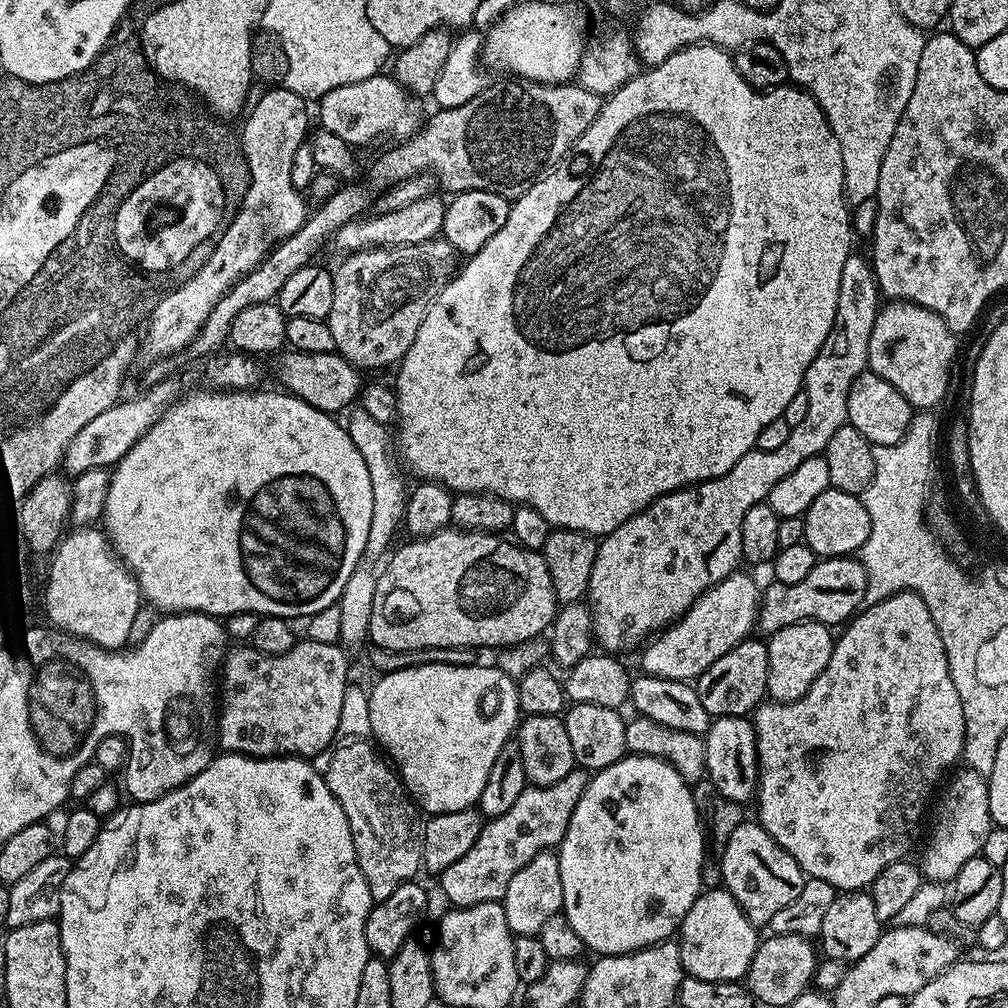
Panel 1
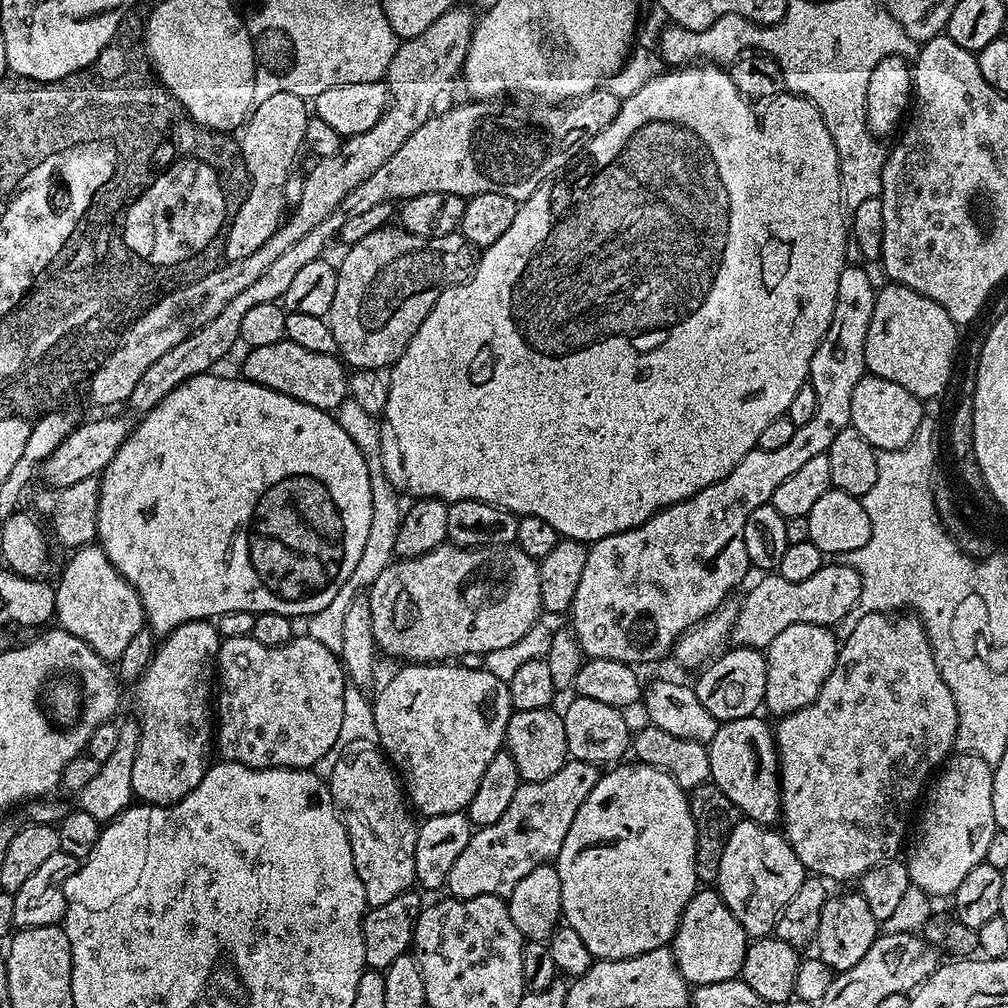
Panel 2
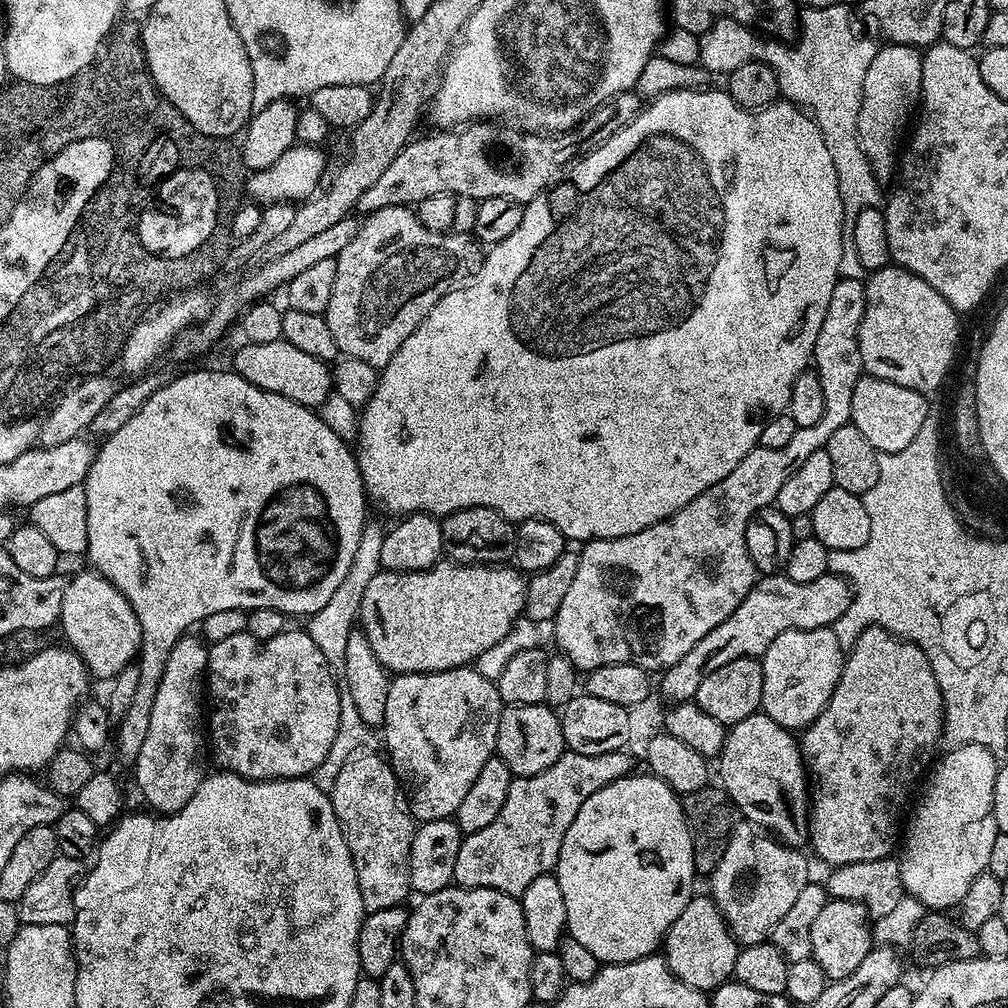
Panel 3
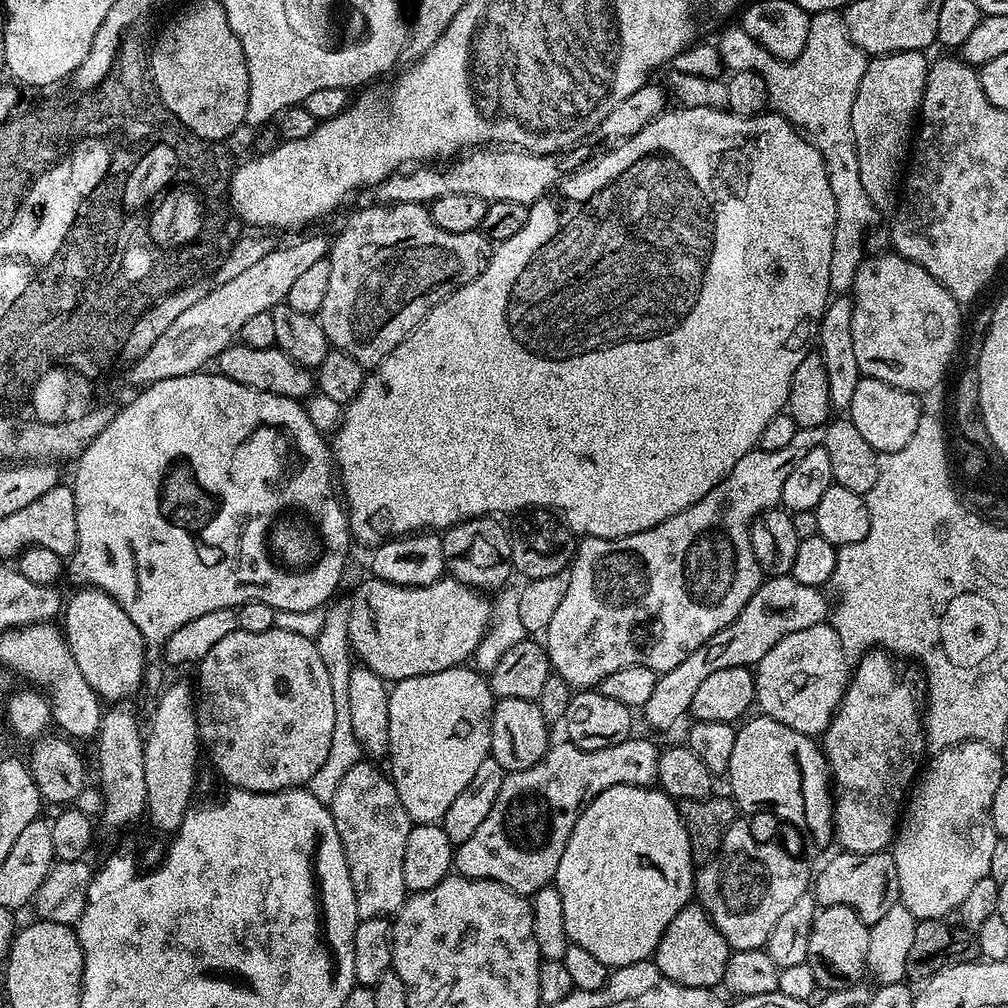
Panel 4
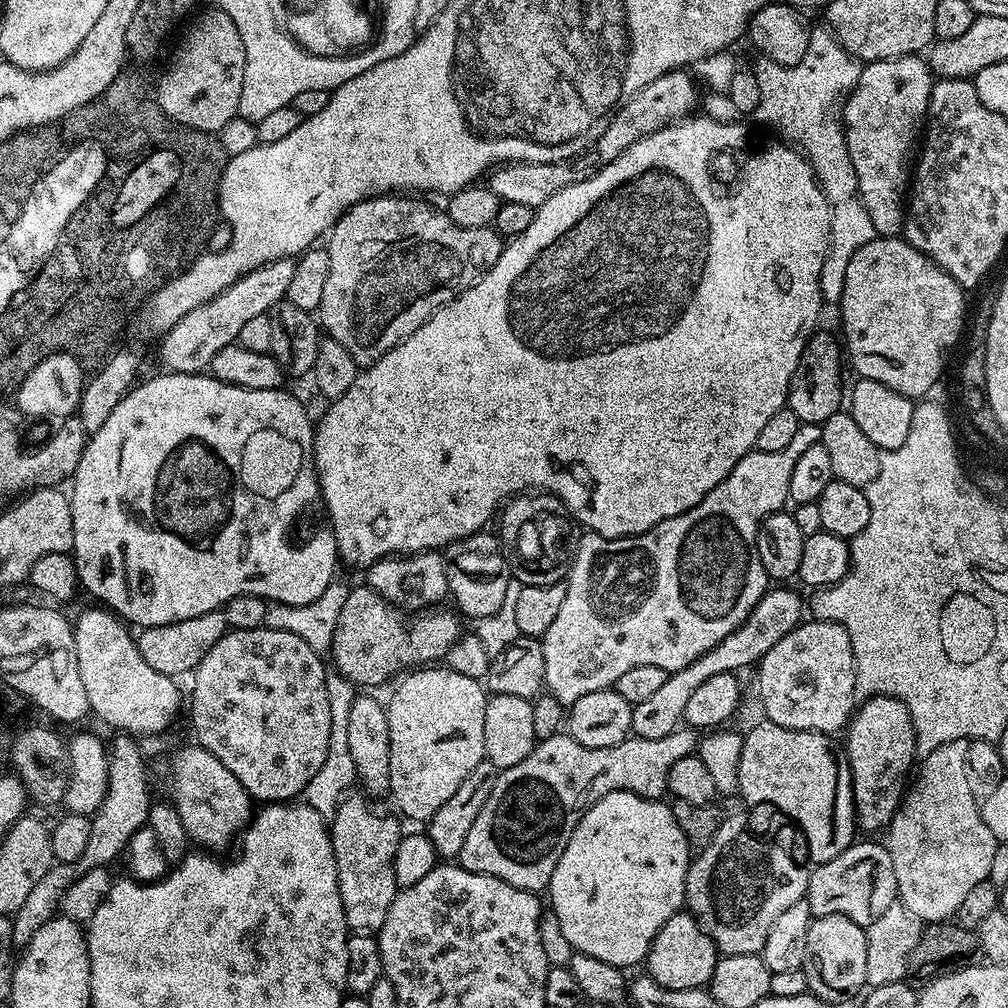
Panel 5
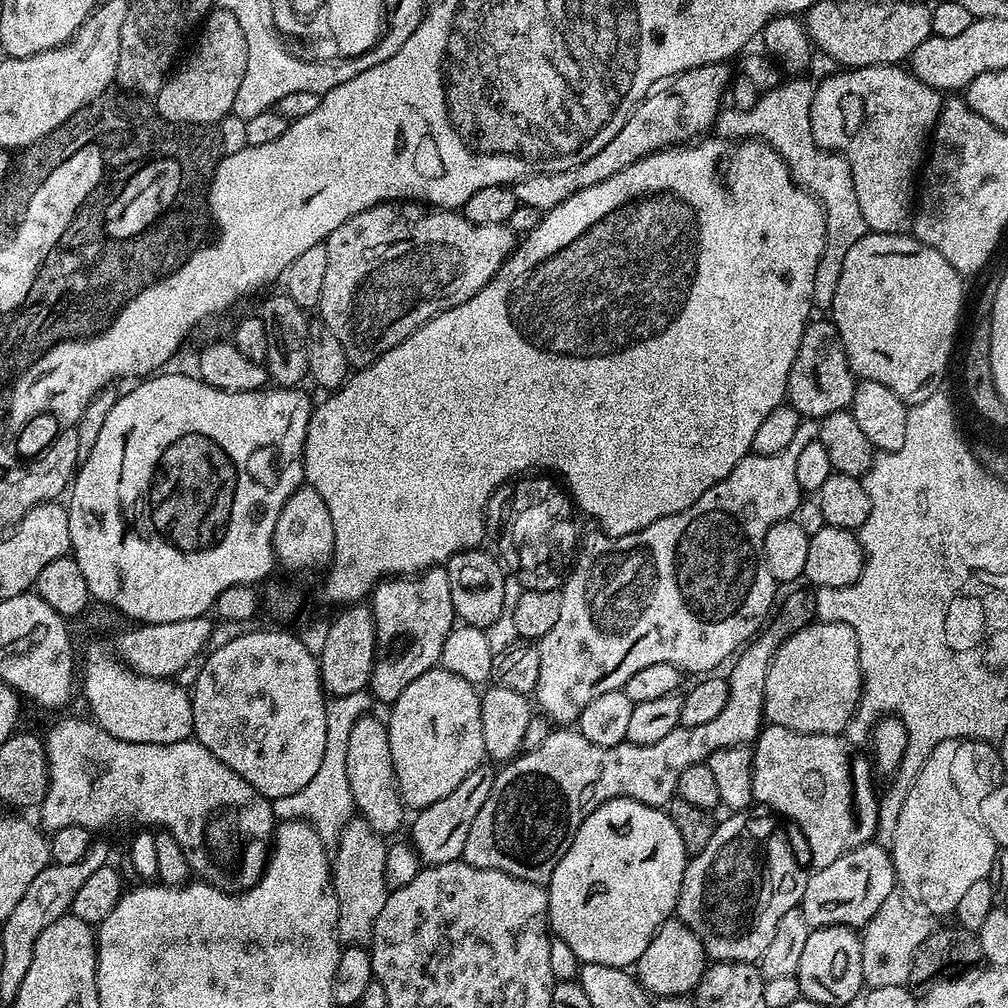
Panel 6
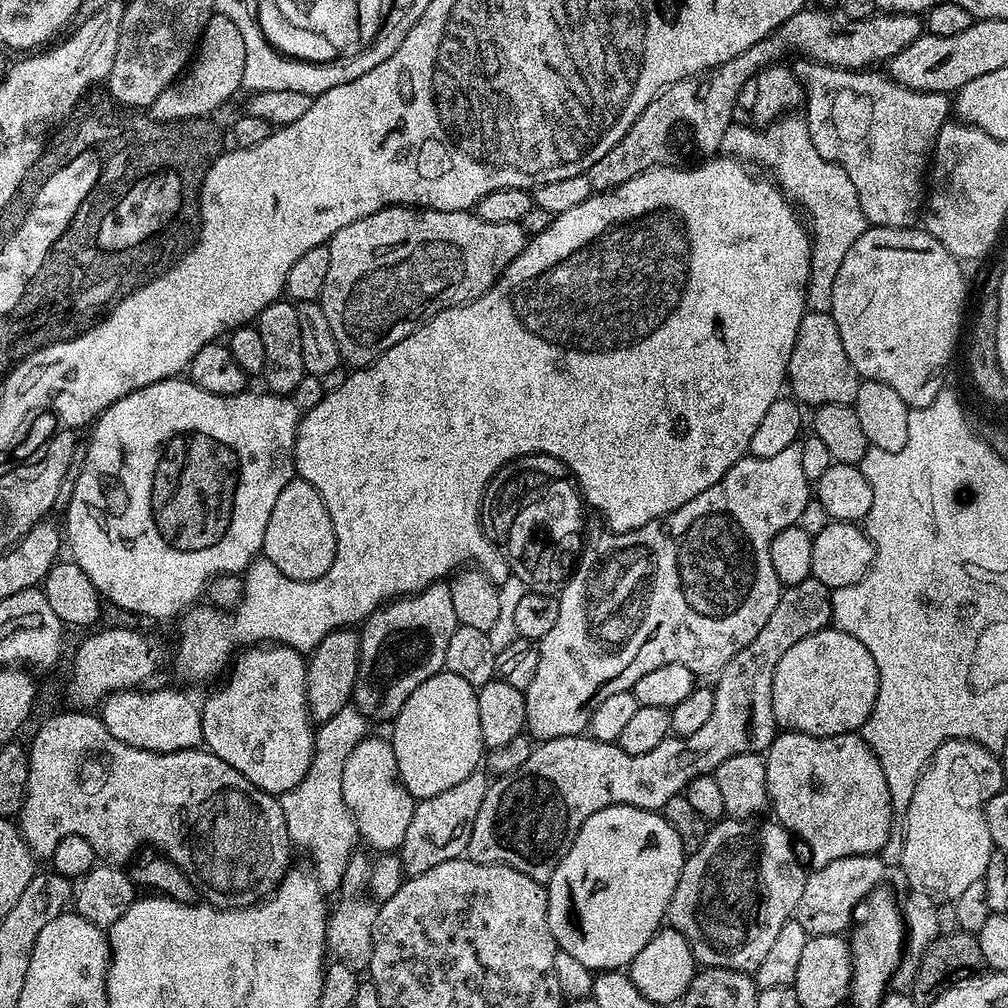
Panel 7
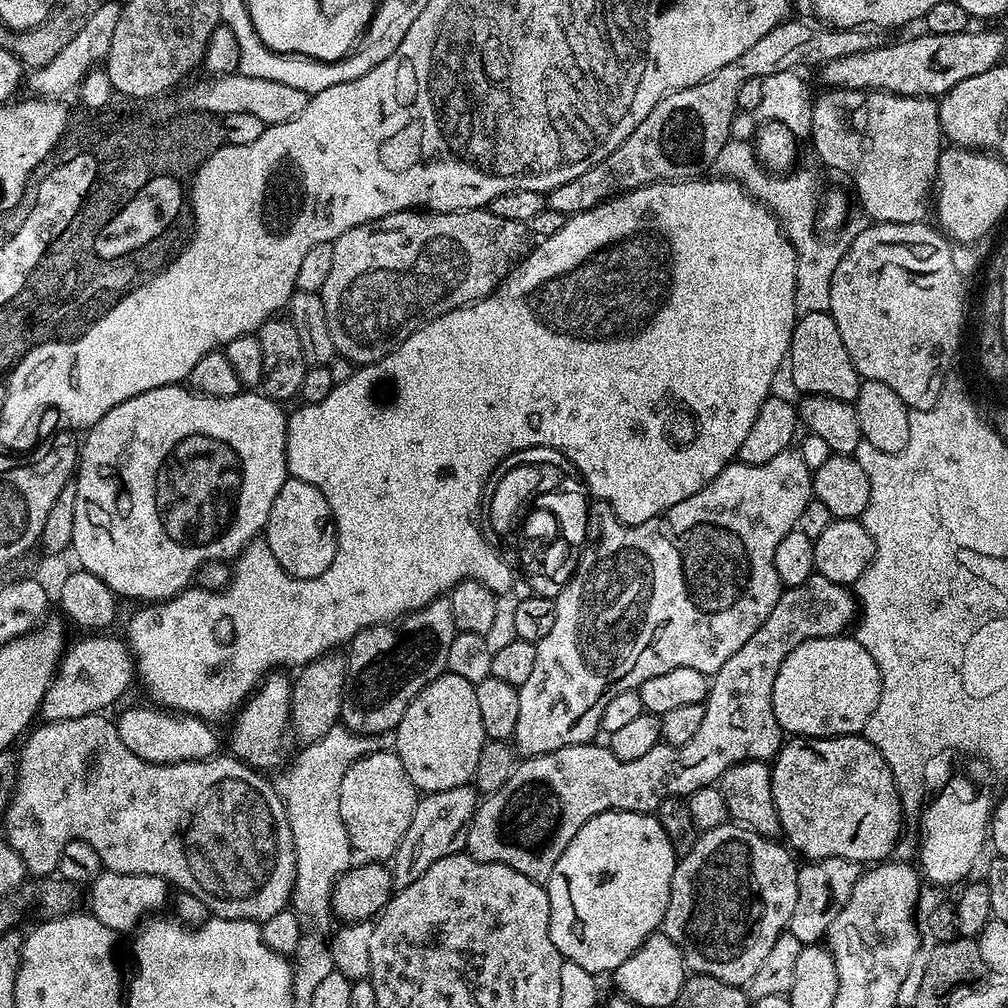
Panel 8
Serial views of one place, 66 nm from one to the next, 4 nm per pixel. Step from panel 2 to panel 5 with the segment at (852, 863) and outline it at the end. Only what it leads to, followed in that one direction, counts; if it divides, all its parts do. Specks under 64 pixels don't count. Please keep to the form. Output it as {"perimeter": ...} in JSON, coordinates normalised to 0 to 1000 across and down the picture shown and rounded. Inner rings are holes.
{"perimeter":[[[866,690],[864,692],[858,693],[856,697],[852,699],[848,703],[847,709],[840,719],[839,727],[841,726],[841,743],[839,743],[839,749],[841,752],[841,758],[845,761],[845,787],[847,788],[847,792],[849,793],[849,816],[852,818],[854,822],[857,821],[858,826],[861,827],[869,827],[865,825],[869,825],[874,821],[874,823],[880,822],[885,810],[888,809],[890,802],[895,798],[895,795],[898,791],[899,787],[899,779],[902,777],[903,768],[901,772],[901,765],[906,762],[911,754],[911,747],[909,744],[909,729],[907,728],[907,716],[903,712],[903,704],[895,697],[891,692],[887,692],[886,690]]]}

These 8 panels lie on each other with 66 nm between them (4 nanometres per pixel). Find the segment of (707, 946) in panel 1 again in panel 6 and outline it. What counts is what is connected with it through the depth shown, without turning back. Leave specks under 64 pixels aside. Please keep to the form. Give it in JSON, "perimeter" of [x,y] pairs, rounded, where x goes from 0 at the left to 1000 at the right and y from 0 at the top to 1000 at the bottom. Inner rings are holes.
{"perimeter":[[[664,911],[649,927],[645,938],[637,942],[637,950],[629,957],[629,967],[648,989],[683,988],[689,985],[692,974],[700,959],[700,949],[696,935],[673,911]]]}

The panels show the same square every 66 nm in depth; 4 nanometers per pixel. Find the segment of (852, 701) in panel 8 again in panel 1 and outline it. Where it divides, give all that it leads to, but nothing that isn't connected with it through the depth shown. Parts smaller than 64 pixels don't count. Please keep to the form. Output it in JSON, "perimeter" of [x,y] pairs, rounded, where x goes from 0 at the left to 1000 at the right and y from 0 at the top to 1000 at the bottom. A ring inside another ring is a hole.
{"perimeter":[[[797,615],[795,619],[785,619],[776,625],[765,628],[760,635],[762,641],[762,690],[767,695],[779,698],[785,694],[796,692],[804,681],[808,681],[808,673],[819,665],[819,657],[823,657],[827,627],[820,619],[813,619],[811,615]]]}

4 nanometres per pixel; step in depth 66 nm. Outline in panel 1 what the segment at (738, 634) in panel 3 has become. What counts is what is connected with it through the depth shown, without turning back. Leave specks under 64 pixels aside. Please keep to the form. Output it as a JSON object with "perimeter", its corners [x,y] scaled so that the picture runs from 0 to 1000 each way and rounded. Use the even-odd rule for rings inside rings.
{"perimeter":[[[822,552],[811,555],[808,565],[804,565],[796,577],[788,577],[788,581],[769,577],[763,580],[763,583],[757,584],[752,612],[753,626],[758,626],[758,629],[771,627],[785,619],[795,619],[797,615],[811,615],[822,621],[836,620],[854,606],[861,574],[852,555],[845,552]]]}

